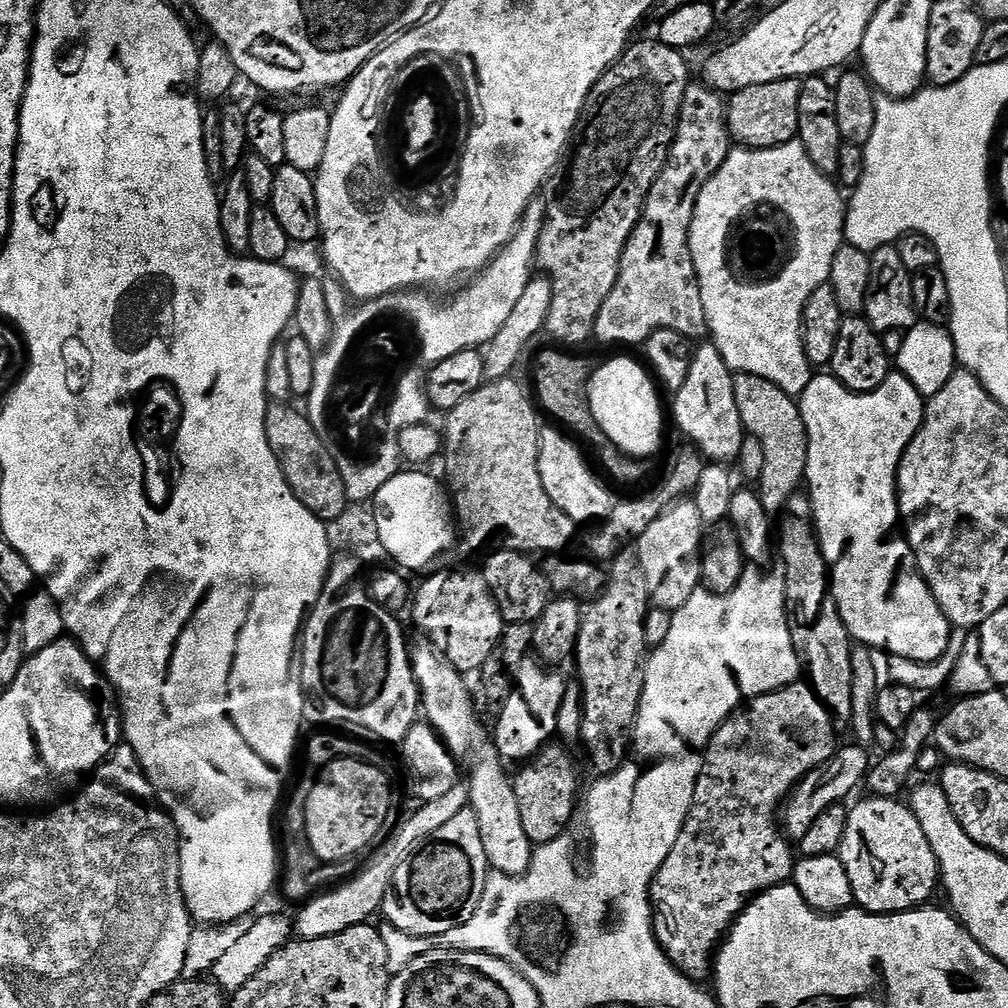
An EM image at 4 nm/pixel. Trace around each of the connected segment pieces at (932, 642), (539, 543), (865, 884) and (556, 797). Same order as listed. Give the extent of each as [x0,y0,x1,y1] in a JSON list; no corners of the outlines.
[[798,374,953,663],[442,378,578,554],[839,798,940,914],[514,746,576,846]]

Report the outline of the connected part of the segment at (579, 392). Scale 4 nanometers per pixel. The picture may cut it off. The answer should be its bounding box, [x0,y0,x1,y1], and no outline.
[532,348,637,479]

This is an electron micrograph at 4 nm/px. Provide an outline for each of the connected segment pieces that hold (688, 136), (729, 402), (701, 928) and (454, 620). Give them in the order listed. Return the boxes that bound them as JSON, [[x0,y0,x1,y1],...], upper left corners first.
[[594,82,730,346],[670,342,745,462],[652,683,834,982],[410,571,506,674]]

